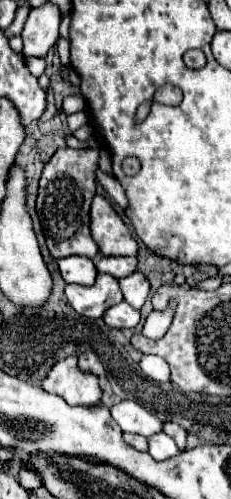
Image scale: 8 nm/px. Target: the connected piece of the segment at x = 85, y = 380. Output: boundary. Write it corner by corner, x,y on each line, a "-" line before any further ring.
66,358
54,364
42,382
42,388
50,394
62,396
72,406
98,406
102,402
98,378
82,372
76,362
76,358

